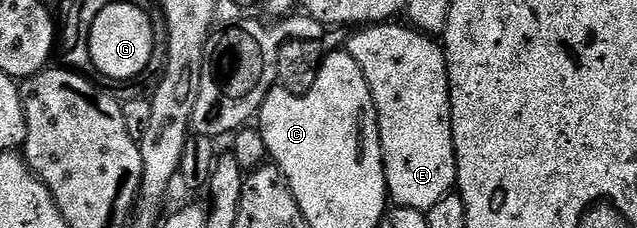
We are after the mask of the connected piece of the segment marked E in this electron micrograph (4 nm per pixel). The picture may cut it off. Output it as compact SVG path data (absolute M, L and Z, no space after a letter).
M388 21L382 25L367 25L345 44L347 54L361 65L369 93L375 102L375 112L379 118L379 136L383 168L390 202L396 207L408 207L426 212L441 201L441 197L456 190L457 161L453 145L453 125L451 124L451 90L447 76L447 62L443 48L430 35L415 30L410 25L398 27L398 22Z

